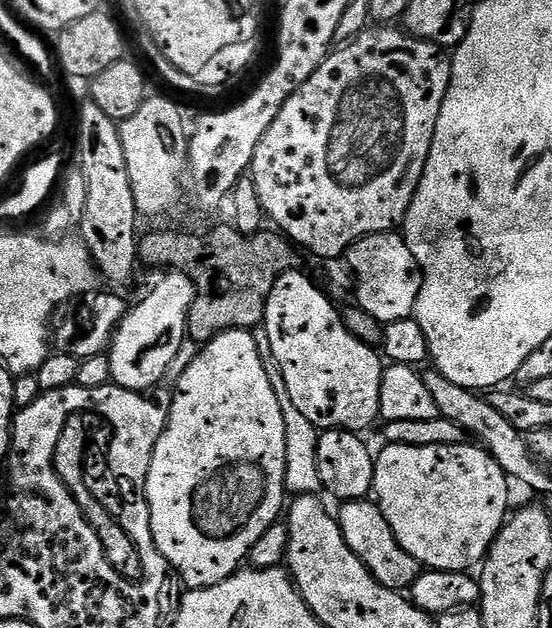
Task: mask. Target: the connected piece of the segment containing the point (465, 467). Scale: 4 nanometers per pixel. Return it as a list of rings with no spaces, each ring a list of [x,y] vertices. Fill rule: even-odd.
[[[387,444],[375,458],[373,494],[377,504],[401,548],[428,570],[478,567],[509,517],[507,475],[482,446],[467,445]]]

